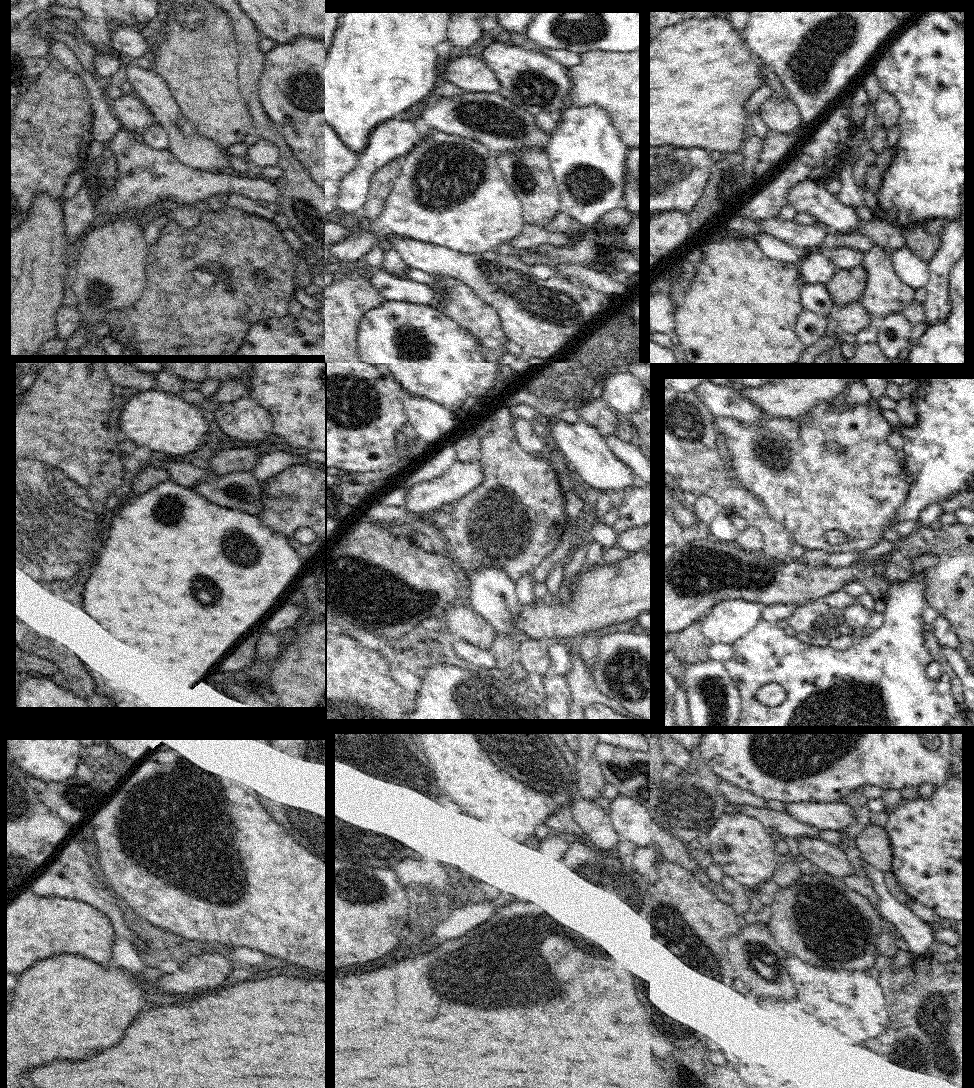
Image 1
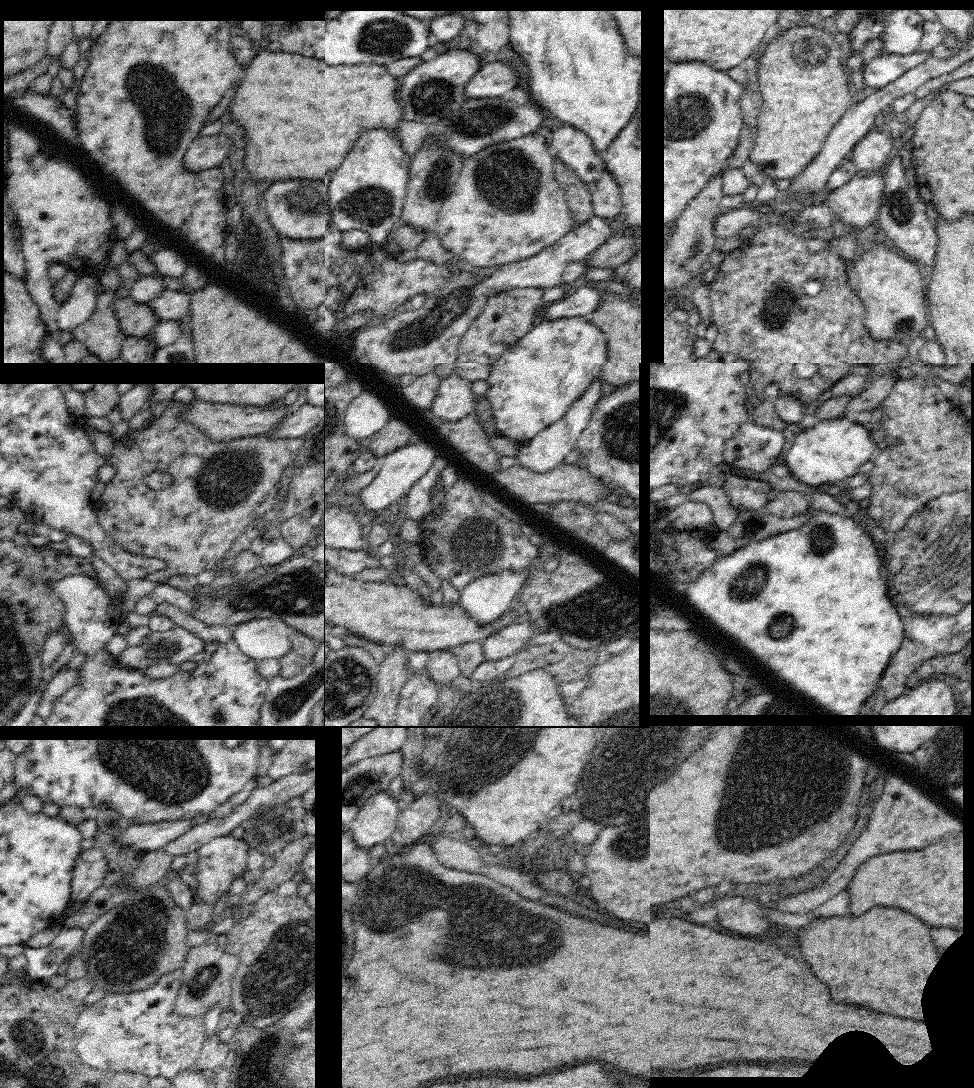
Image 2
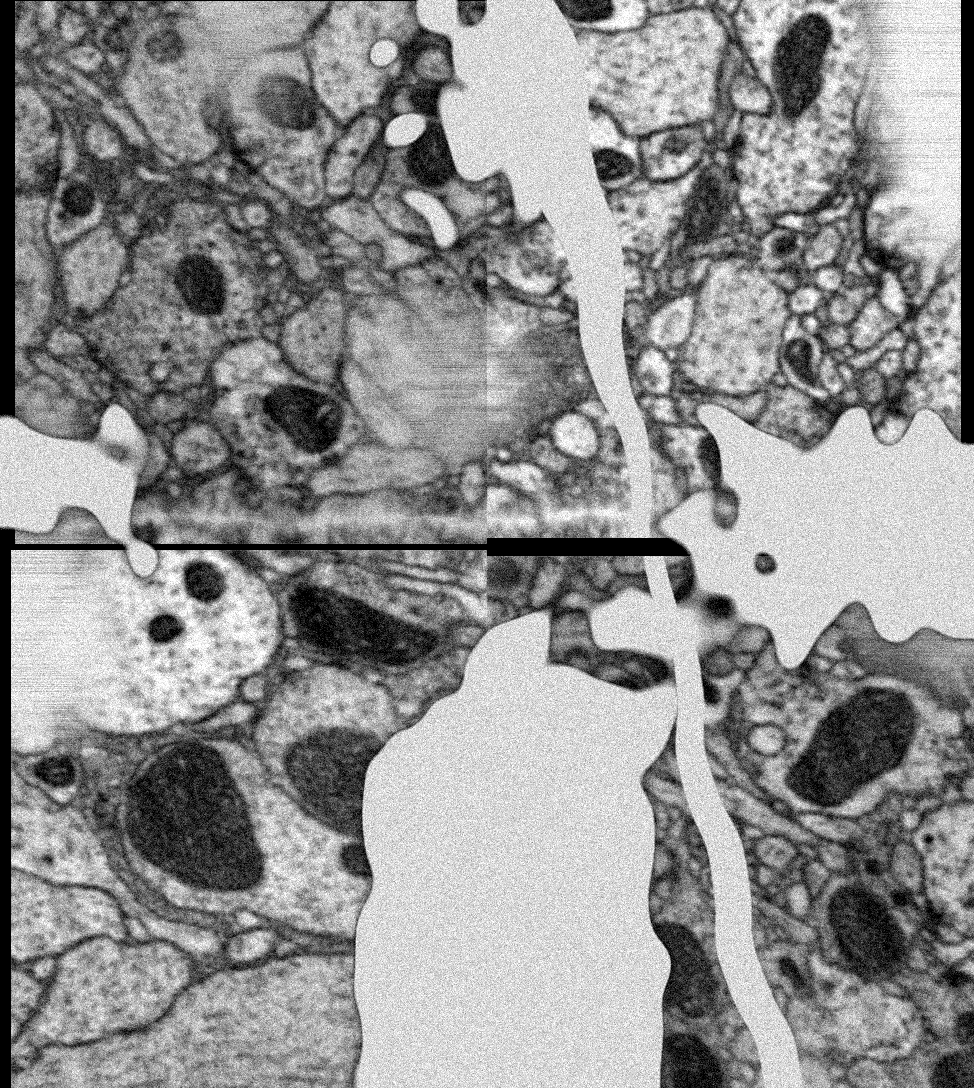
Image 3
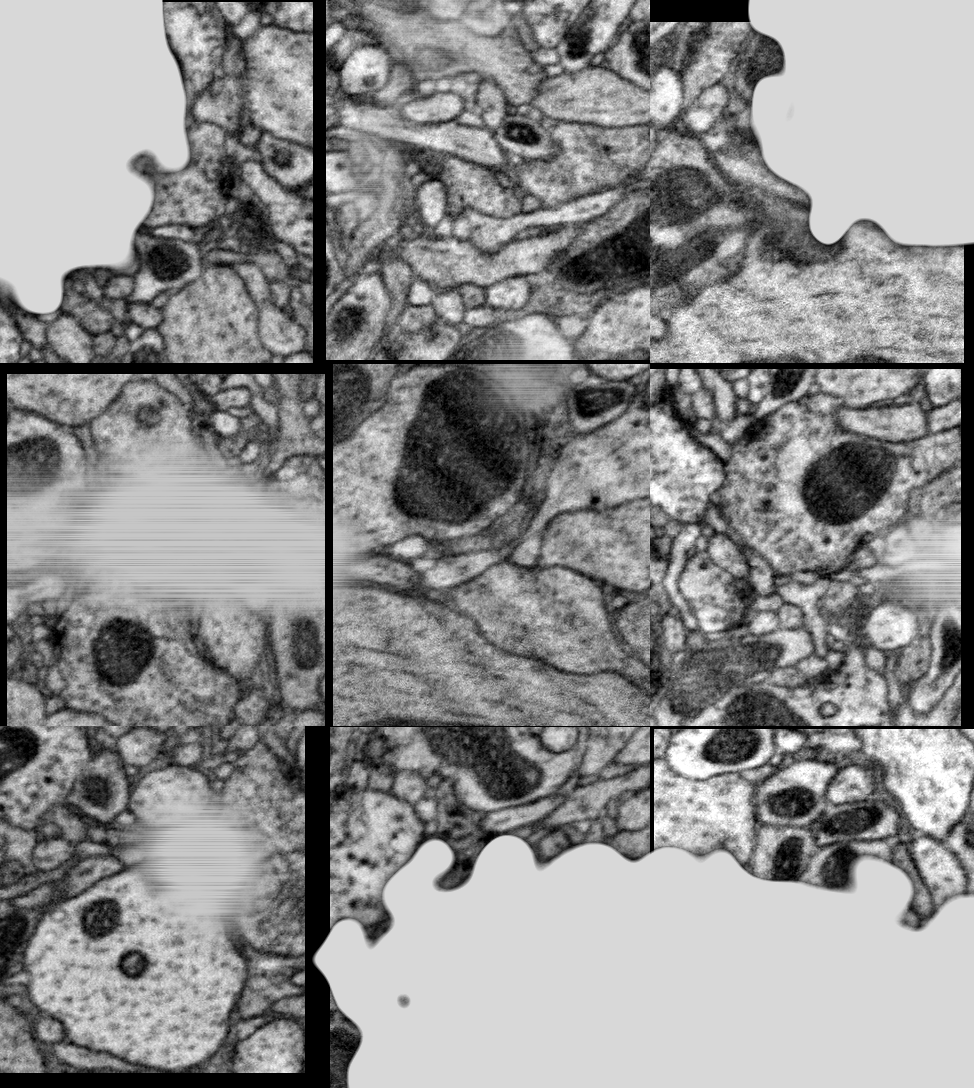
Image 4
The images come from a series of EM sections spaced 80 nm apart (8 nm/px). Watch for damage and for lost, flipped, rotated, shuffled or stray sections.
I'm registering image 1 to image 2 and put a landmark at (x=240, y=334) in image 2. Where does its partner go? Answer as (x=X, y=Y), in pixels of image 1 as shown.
(x=749, y=305)

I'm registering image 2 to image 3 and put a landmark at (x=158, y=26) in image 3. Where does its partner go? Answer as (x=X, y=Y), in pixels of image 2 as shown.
(x=813, y=35)

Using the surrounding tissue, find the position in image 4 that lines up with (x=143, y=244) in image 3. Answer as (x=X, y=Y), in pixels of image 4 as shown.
(x=181, y=614)

